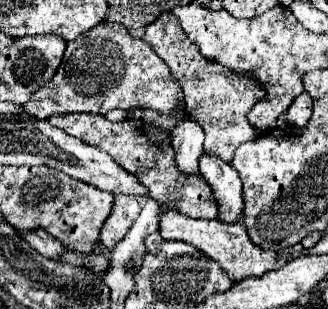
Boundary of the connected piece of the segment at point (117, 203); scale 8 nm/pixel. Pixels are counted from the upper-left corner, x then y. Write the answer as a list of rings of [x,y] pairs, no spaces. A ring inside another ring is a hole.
[[[114,194],[112,212],[100,232],[102,246],[106,246],[108,250],[114,250],[114,246],[124,238],[124,234],[128,232],[128,228],[132,226],[132,222],[136,220],[138,214],[140,214],[140,204],[134,196],[116,196]]]

